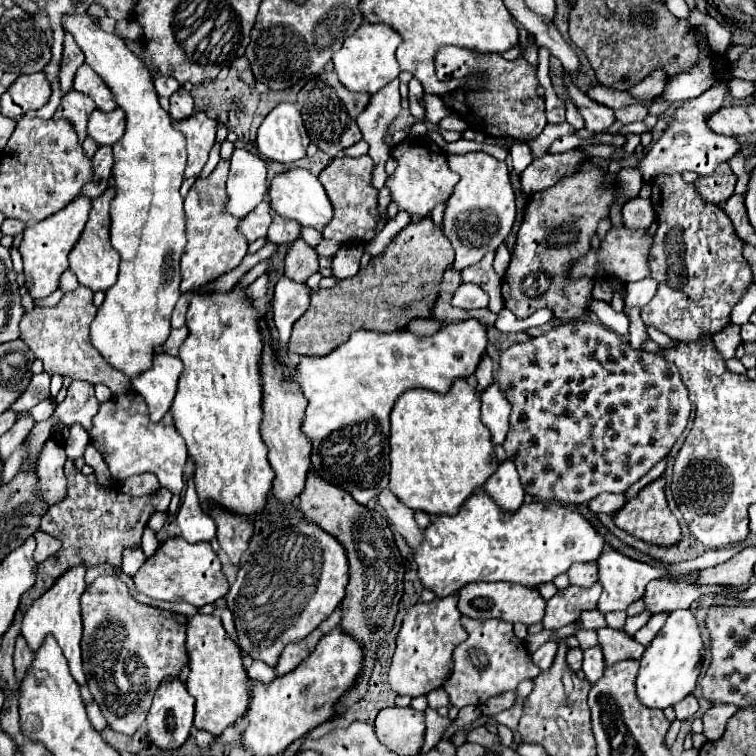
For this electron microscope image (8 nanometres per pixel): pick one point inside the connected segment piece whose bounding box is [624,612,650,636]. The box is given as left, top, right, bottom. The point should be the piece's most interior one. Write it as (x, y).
(633, 623)

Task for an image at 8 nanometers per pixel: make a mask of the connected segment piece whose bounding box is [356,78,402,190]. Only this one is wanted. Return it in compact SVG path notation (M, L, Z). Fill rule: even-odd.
M396 78L384 90L376 92L370 98L368 106L364 108L364 112L356 120L358 128L362 132L362 140L366 140L368 146L370 146L368 154L370 154L370 158L376 164L372 186L376 186L378 190L386 184L384 164L386 164L386 160L390 158L390 152L392 152L392 148L386 144L388 128L390 128L390 124L396 120L396 116L402 110L398 84L400 84L400 80Z

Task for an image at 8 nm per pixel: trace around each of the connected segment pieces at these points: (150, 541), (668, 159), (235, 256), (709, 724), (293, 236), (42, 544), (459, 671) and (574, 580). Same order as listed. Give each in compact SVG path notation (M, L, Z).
M144 528L143 535L142 535L142 543L141 543L141 548L142 551L144 552L145 556L149 558L156 552L158 549L160 542L156 537L156 534L148 528Z
M714 82L714 86L706 90L702 96L682 102L682 106L674 112L672 122L668 124L664 134L652 144L652 148L646 150L644 158L638 164L644 180L652 180L658 174L676 174L676 172L682 174L684 170L692 170L698 176L708 176L716 170L718 164L728 162L734 154L742 150L740 142L730 142L728 136L716 136L706 126L706 112L720 108L724 98L726 98L726 82Z
M220 160L214 172L206 178L196 178L194 186L186 196L186 214L190 216L190 242L186 244L186 252L180 262L182 272L182 292L194 292L200 286L216 280L218 276L236 268L248 252L248 240L240 232L242 218L236 218L226 212L226 178L230 172L230 162Z
M712 706L710 710L704 712L702 722L704 722L704 736L714 742L724 734L724 728L728 720L736 714L736 706Z
M274 216L274 222L268 230L268 240L274 244L292 244L300 238L300 224L296 220Z
M38 530L34 536L36 536L36 542L38 542L36 552L34 552L34 560L40 564L40 562L44 562L48 556L52 556L60 548L60 540L52 538L50 534L46 534L42 530Z
M462 616L462 626L468 632L468 640L454 648L454 670L444 682L444 690L450 696L452 706L464 708L468 704L484 704L488 698L516 690L516 686L526 678L536 678L540 668L532 662L530 654L524 648L524 642L518 640L512 632L512 624L504 620L474 620Z
M582 562L582 564L576 564L576 566L572 566L572 568L568 570L568 578L570 578L570 584L590 588L590 586L598 580L596 564L594 564L594 562Z

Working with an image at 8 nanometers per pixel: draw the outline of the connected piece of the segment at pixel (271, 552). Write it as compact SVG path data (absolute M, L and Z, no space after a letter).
M310 522L272 532L266 538L266 544L262 544L262 550L238 570L238 578L226 594L226 606L234 614L240 650L252 660L262 660L270 668L276 668L278 656L286 644L306 638L312 630L318 628L322 620L326 620L338 608L344 598L346 584L348 560L344 548L336 542L336 538L324 534L324 530L318 530L318 526L312 526Z

